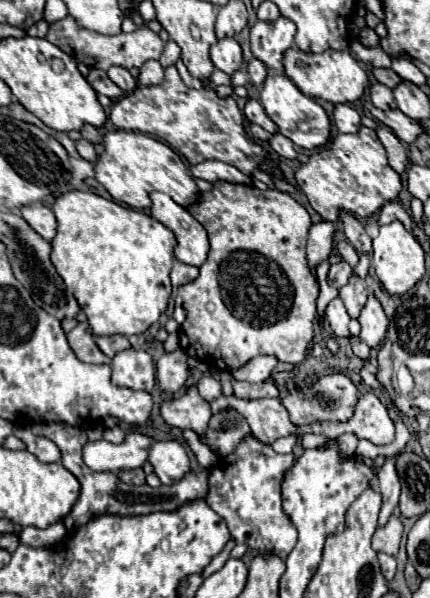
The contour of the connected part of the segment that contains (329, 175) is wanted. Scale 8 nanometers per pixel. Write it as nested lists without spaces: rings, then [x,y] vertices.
[[[360,126],[356,134],[338,134],[326,148],[314,152],[306,164],[296,170],[296,182],[308,196],[310,206],[328,222],[338,222],[342,212],[358,218],[374,216],[386,202],[398,198],[402,178],[388,164],[386,150],[376,132]]]

